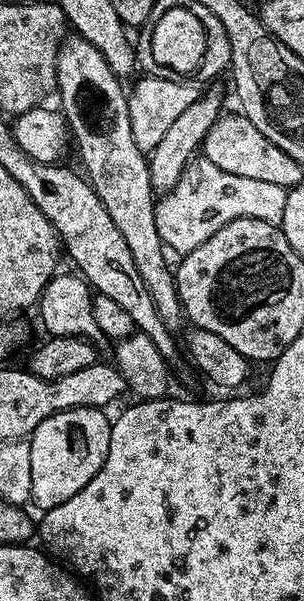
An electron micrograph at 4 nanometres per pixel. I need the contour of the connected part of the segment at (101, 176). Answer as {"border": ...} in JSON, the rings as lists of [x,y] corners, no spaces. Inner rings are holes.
{"border":[[[77,34],[67,35],[58,48],[56,72],[56,96],[62,99],[60,111],[66,118],[69,135],[73,143],[74,140],[78,143],[78,156],[82,159],[81,171],[96,190],[100,202],[104,202],[104,210],[108,210],[112,222],[116,222],[116,230],[124,234],[132,262],[136,262],[136,271],[148,288],[152,302],[156,304],[160,322],[164,322],[170,333],[181,333],[184,325],[182,303],[178,297],[174,272],[171,265],[170,268],[166,265],[167,249],[156,230],[156,193],[148,174],[147,153],[136,146],[132,134],[127,89],[122,89],[123,81],[112,74],[104,62],[104,56]]]}

